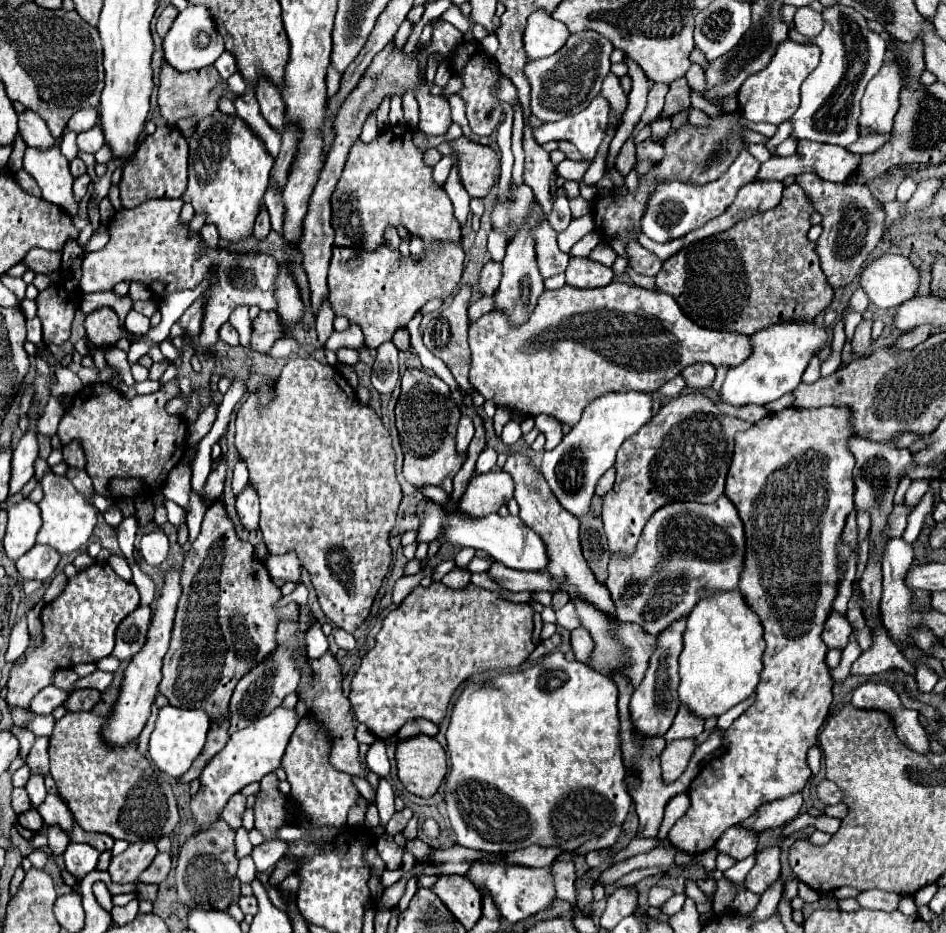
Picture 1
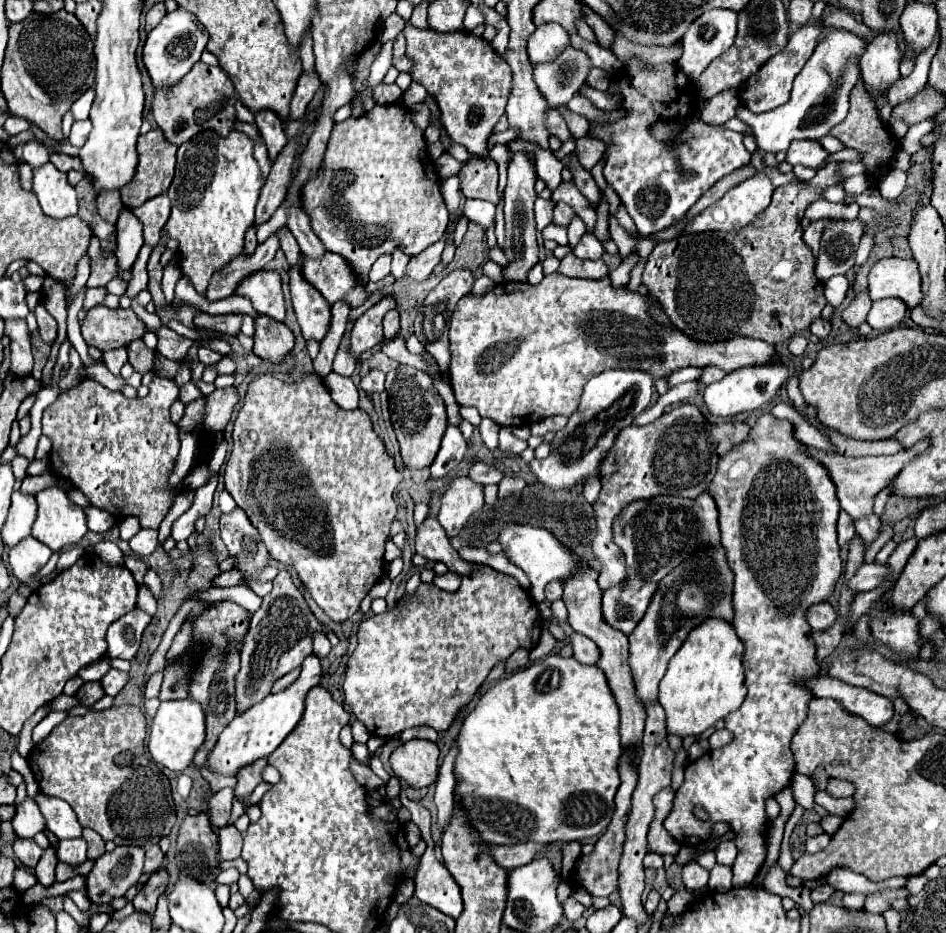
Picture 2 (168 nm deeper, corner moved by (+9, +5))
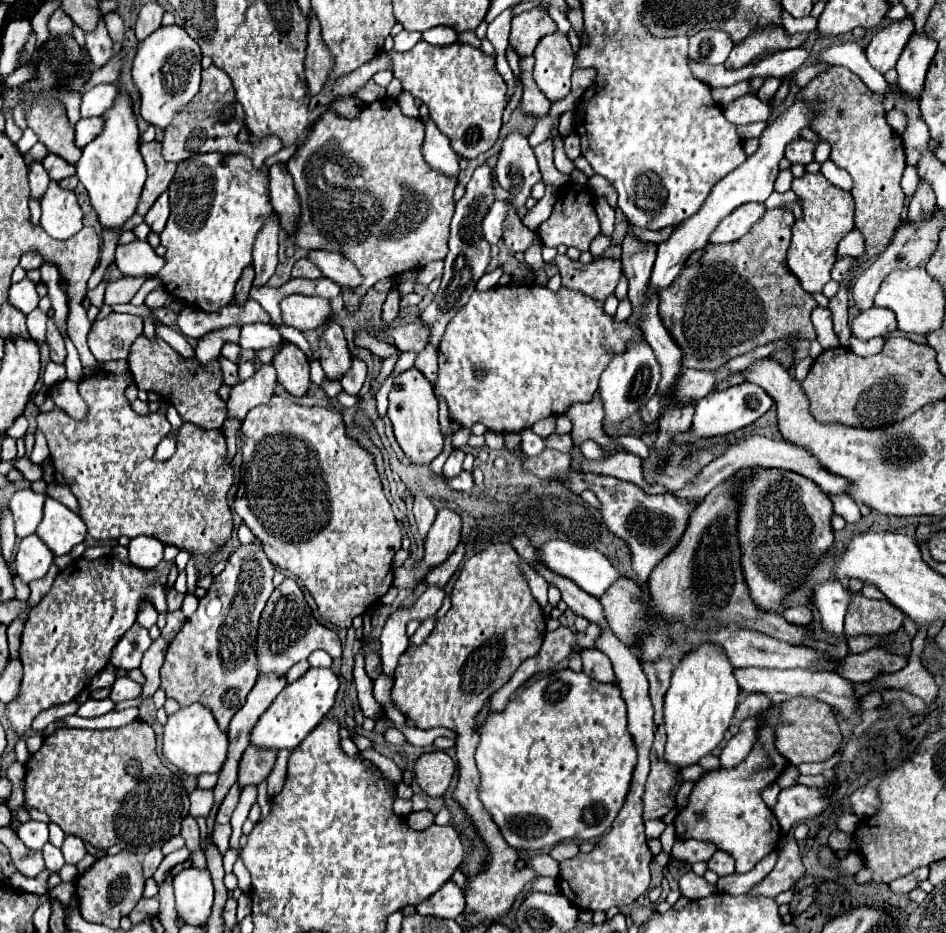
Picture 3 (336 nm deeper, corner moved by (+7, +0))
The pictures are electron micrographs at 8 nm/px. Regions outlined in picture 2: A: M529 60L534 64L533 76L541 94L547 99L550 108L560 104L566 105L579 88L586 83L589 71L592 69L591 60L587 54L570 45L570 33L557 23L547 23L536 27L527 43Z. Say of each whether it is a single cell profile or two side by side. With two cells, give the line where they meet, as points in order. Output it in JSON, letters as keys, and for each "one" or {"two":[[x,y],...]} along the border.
{"A":{"two":[[570,45],[555,60],[534,65]]}}

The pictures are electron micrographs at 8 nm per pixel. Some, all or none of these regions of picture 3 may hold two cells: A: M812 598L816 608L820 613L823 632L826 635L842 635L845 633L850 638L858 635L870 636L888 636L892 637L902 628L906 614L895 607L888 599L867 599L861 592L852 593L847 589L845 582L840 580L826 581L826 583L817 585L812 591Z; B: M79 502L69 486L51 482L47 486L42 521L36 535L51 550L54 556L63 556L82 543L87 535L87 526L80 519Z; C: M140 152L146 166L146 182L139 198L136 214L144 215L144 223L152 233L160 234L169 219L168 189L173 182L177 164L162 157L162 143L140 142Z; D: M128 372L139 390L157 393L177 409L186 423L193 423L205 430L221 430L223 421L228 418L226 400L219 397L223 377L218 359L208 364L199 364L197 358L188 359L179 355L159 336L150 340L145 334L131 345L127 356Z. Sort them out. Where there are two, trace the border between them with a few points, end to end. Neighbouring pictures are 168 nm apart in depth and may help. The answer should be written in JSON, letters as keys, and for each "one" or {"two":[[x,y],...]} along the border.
{"A":{"two":[[854,594],[844,614],[844,632]]},"B":{"two":[[46,496],[50,495],[56,498],[78,513]]},"C":{"two":[[167,192],[164,192],[152,204],[145,215]]},"D":"one"}

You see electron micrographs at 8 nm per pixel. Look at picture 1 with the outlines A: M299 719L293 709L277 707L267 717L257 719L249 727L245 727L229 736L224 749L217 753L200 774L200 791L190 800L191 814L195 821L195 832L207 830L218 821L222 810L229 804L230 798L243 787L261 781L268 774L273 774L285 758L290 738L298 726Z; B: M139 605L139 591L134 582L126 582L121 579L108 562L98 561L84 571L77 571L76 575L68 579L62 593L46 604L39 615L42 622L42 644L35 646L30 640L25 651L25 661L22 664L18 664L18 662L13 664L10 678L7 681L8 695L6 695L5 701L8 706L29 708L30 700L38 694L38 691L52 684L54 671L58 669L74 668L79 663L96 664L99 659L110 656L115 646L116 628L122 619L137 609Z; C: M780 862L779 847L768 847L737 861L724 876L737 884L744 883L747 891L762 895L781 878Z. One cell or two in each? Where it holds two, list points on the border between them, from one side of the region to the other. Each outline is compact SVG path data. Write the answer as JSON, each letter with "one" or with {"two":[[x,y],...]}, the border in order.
{"A":"one","B":"one","C":{"two":[[756,853],[755,863],[745,876],[744,882]]}}

